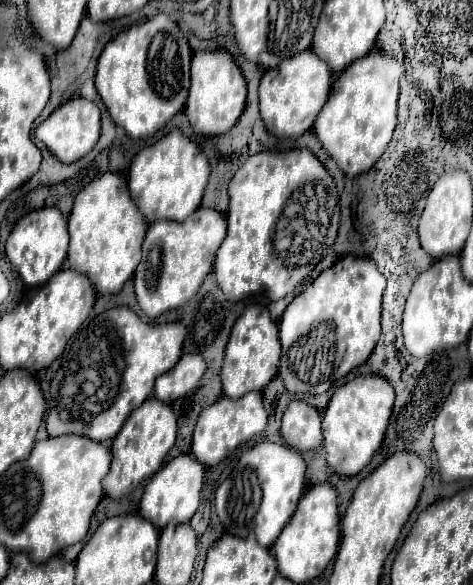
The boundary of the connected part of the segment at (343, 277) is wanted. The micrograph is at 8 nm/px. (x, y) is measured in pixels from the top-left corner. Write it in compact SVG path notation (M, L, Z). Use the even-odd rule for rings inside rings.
M344 257L294 297L280 321L280 377L290 393L326 393L332 381L362 365L380 337L384 275L370 259Z

